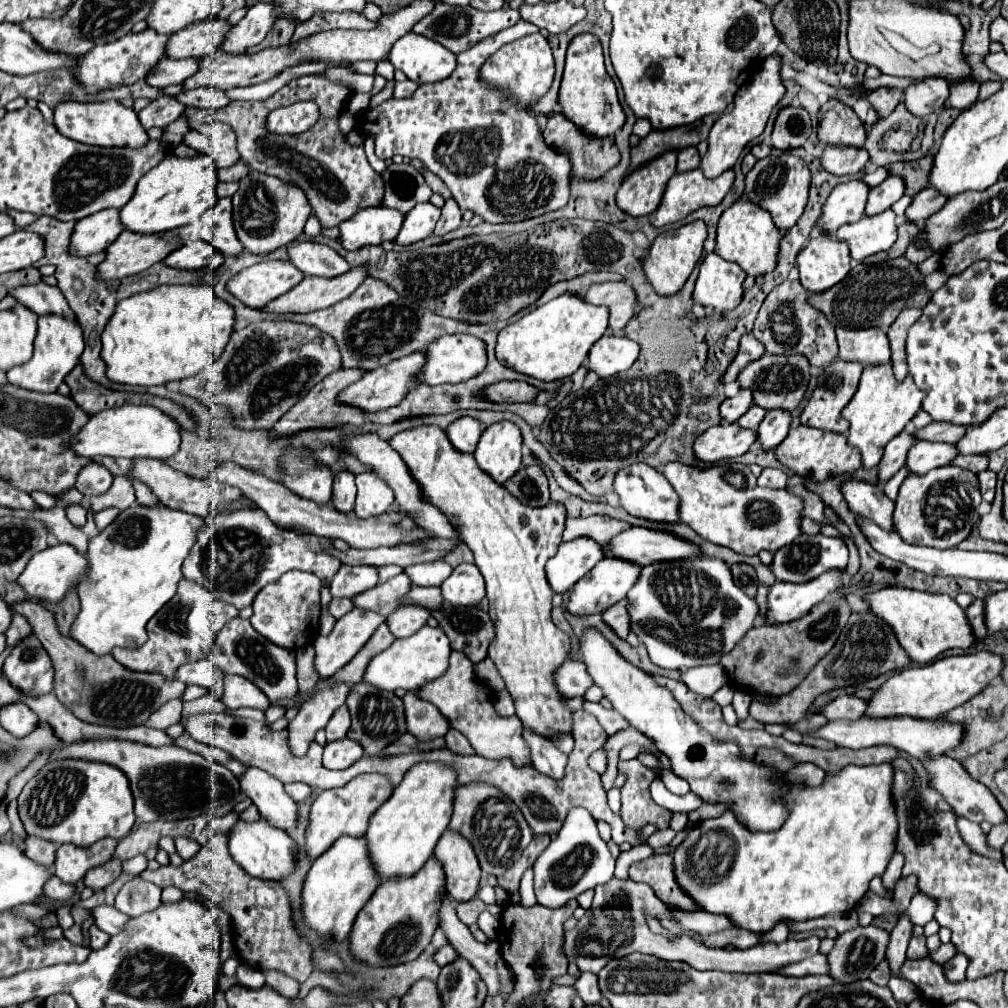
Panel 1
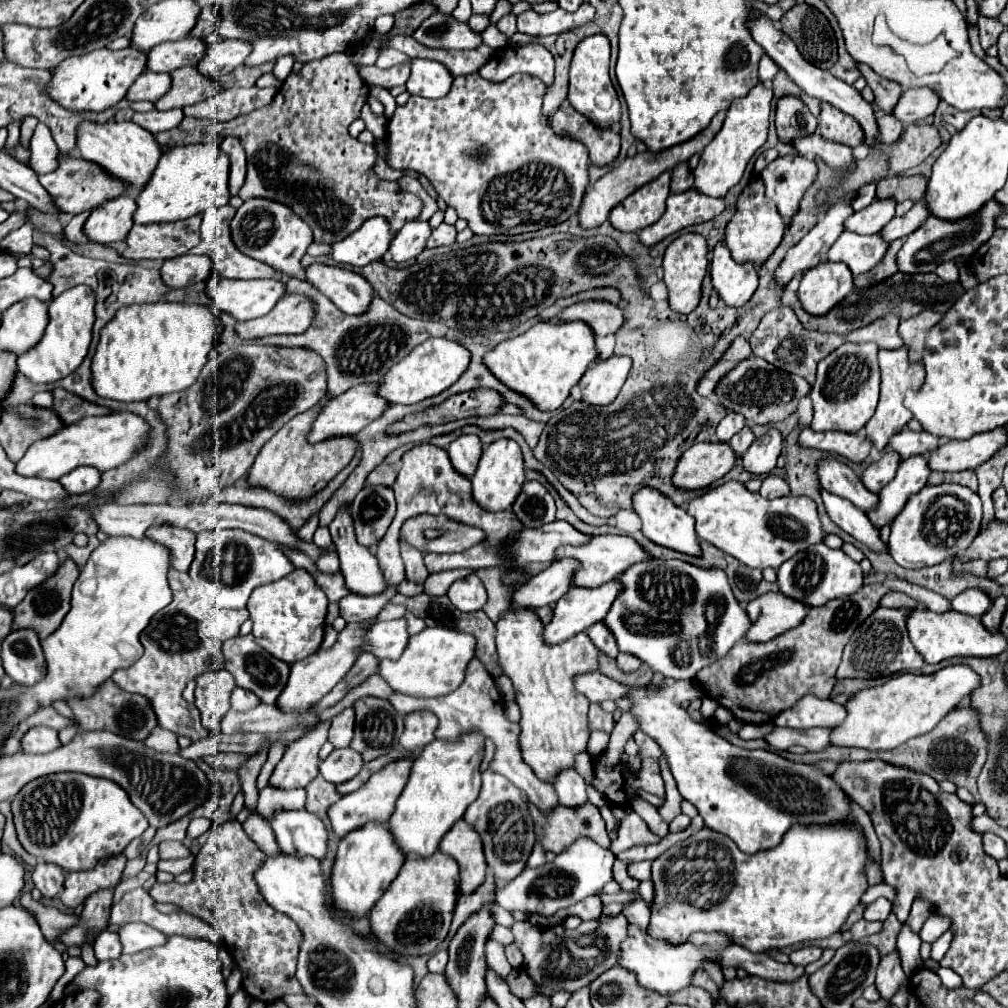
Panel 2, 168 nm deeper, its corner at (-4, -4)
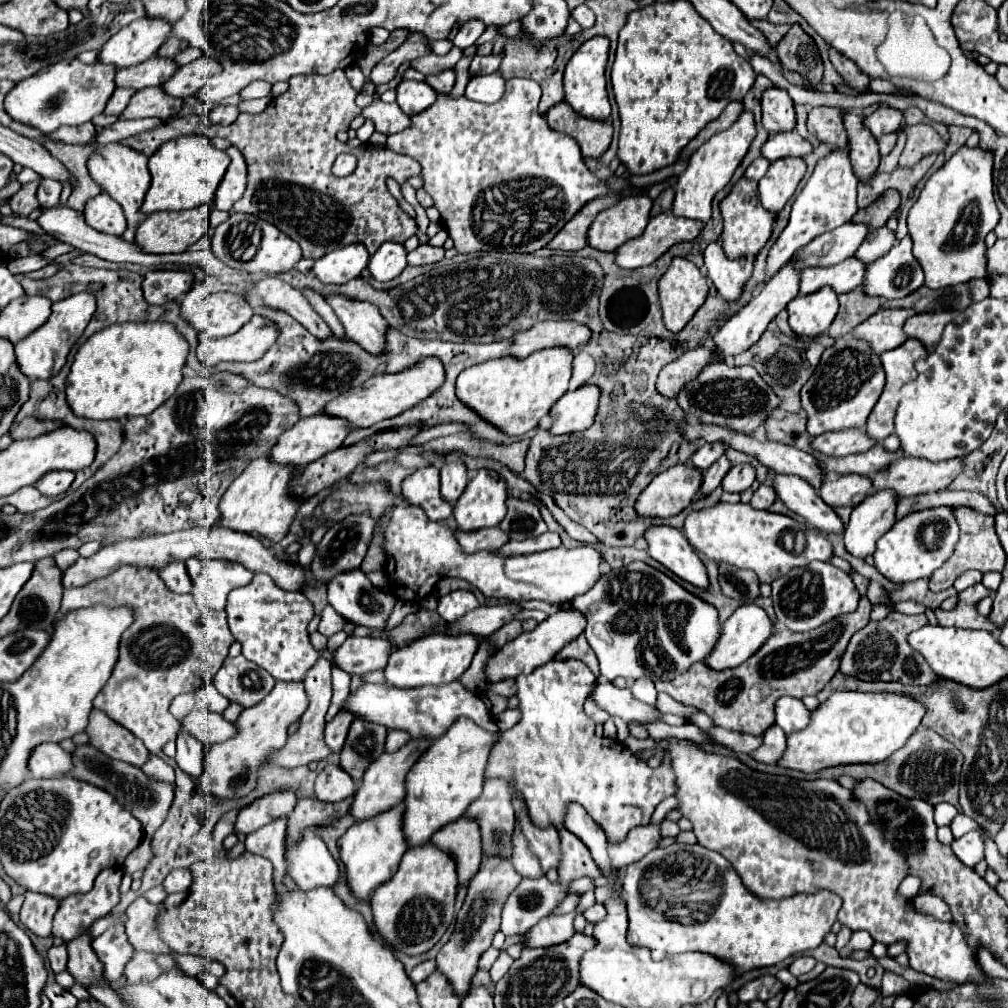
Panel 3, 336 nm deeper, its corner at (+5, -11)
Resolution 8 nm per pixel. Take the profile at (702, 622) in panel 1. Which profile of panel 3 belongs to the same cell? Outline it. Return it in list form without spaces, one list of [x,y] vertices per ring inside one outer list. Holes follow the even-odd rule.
[[[631,562],[603,574],[589,592],[571,600],[571,610],[585,616],[587,626],[583,634],[599,658],[601,676],[609,682],[617,676],[625,680],[647,676],[653,682],[659,678],[673,680],[691,664],[705,660],[721,628],[717,610],[711,604],[689,594],[669,576],[645,562]],[[671,602],[677,602],[679,608],[667,618],[665,610]]]

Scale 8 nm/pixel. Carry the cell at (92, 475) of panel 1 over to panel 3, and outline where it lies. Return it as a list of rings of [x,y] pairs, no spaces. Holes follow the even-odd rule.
[[[53,470],[47,472],[45,476],[41,476],[35,484],[35,488],[43,494],[43,496],[59,496],[65,494],[67,488],[71,486],[71,482],[75,480],[75,474],[69,470]]]

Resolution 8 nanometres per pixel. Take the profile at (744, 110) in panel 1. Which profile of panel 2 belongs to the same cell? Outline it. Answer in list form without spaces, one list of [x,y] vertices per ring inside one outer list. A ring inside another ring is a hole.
[[[758,83],[750,93],[738,101],[732,101],[724,125],[712,143],[702,151],[700,163],[694,169],[694,187],[712,197],[724,197],[730,187],[734,187],[750,161],[750,157],[766,143],[768,137],[768,117],[772,111],[774,91],[764,83]]]

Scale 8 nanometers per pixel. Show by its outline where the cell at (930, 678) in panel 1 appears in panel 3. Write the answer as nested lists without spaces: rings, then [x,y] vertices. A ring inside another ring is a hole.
[[[833,692],[825,702],[819,704],[817,710],[811,712],[807,728],[787,734],[787,748],[777,766],[813,774],[841,764],[881,762],[907,742],[907,738],[919,726],[923,714],[925,708],[919,706],[911,696],[905,698],[887,692]]]

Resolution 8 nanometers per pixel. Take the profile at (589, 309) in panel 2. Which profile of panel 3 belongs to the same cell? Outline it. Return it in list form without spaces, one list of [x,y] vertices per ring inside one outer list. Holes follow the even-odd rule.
[[[569,320],[537,322],[529,330],[517,332],[513,336],[513,344],[507,350],[507,354],[521,360],[543,348],[563,346],[569,350],[577,350],[581,344],[589,342],[589,336],[591,330],[577,322],[569,322]]]

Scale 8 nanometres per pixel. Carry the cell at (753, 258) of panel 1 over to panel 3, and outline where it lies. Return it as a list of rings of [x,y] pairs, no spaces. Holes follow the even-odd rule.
[[[741,178],[733,184],[731,192],[723,198],[721,202],[721,216],[723,216],[723,234],[721,234],[721,242],[723,242],[723,250],[725,254],[733,258],[737,256],[755,256],[759,252],[761,246],[765,246],[765,242],[771,236],[773,230],[773,216],[771,212],[767,212],[761,202],[759,202],[759,192],[757,192],[757,180],[749,180],[749,178]]]

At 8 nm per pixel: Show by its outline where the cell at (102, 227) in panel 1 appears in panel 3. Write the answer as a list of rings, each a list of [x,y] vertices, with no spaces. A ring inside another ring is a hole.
[[[105,192],[91,198],[83,214],[87,224],[99,232],[113,236],[121,236],[125,232],[125,216],[121,212],[121,206],[113,202],[111,196],[107,196]]]

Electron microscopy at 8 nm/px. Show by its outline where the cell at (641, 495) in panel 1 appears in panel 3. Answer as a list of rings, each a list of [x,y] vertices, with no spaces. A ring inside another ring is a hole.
[[[655,526],[649,528],[645,534],[647,540],[647,552],[653,560],[663,564],[667,570],[671,570],[681,580],[707,590],[709,588],[709,576],[691,548],[691,544],[685,540],[681,530],[667,528],[667,526]]]

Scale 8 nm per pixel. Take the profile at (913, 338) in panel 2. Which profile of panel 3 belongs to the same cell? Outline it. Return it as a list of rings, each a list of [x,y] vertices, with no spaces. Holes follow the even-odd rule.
[[[945,310],[945,312],[923,312],[923,314],[915,314],[911,316],[907,322],[905,322],[905,332],[913,338],[919,338],[927,352],[931,352],[939,340],[941,340],[941,334],[943,334],[943,328],[949,320],[953,320],[959,312],[951,312],[951,310]]]

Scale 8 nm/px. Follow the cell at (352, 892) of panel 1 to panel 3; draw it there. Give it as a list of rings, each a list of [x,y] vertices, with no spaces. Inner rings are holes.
[[[397,804],[387,812],[381,812],[369,820],[353,824],[343,838],[339,840],[339,852],[343,864],[347,864],[347,882],[357,898],[367,898],[377,886],[387,882],[399,868],[399,862],[409,848],[405,844],[405,834],[401,832],[401,816],[405,812],[405,804]]]

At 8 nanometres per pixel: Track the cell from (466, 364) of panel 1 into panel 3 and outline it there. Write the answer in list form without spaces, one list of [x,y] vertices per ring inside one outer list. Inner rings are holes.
[[[425,358],[421,360],[421,364],[415,364],[413,368],[399,372],[399,374],[379,374],[369,378],[365,384],[351,388],[343,394],[339,394],[337,398],[333,398],[323,412],[335,418],[343,418],[349,422],[351,428],[369,428],[381,420],[393,418],[401,412],[405,412],[407,408],[415,406],[417,402],[425,400],[431,392],[435,392],[441,384],[443,384],[445,376],[443,376],[443,368],[439,360],[433,358]]]

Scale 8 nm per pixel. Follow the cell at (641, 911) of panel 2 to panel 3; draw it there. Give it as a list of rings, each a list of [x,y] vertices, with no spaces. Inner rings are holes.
[[[593,904],[591,908],[587,908],[585,912],[583,912],[583,916],[585,916],[585,920],[587,922],[599,922],[603,916],[605,916],[605,908],[601,906],[601,904]]]

